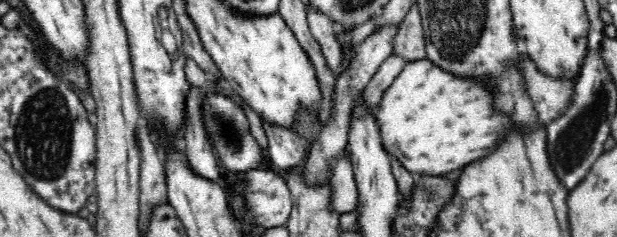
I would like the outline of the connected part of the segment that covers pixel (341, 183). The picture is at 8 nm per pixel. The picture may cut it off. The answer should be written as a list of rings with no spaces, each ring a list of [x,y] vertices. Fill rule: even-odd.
[[[349,150],[342,158],[336,159],[332,165],[333,170],[329,178],[332,191],[331,209],[340,214],[357,210],[358,189]]]

